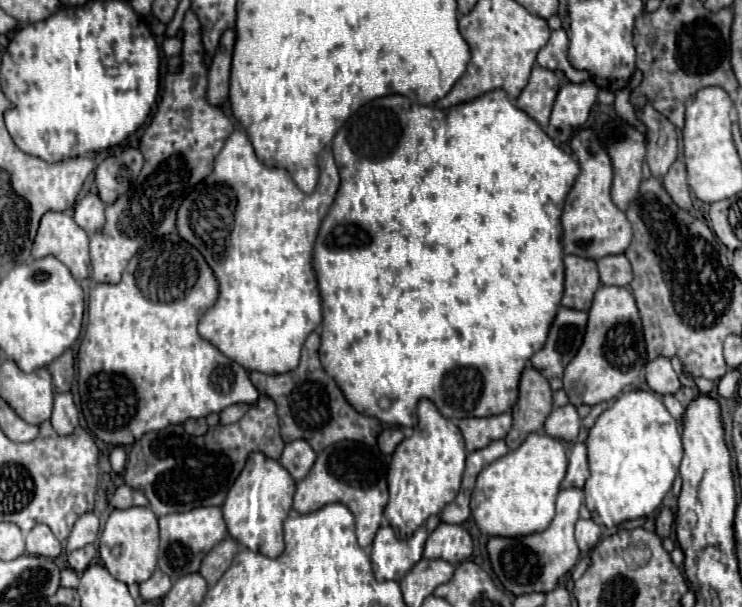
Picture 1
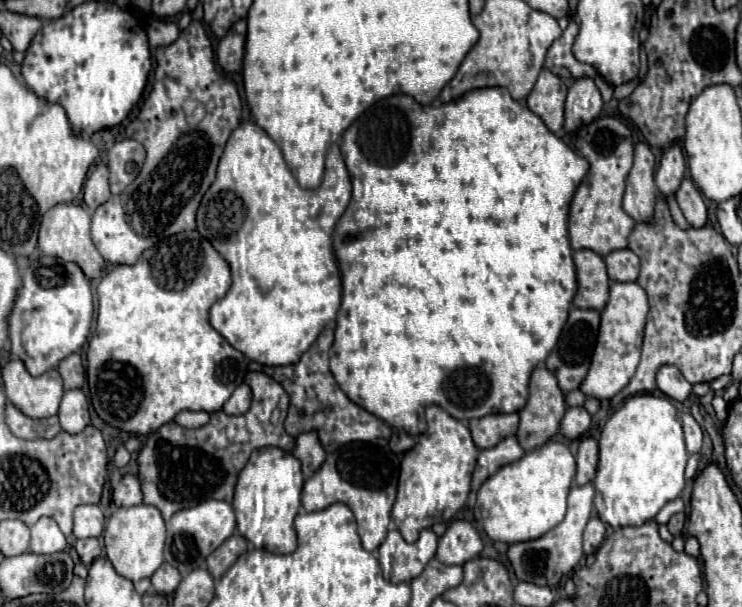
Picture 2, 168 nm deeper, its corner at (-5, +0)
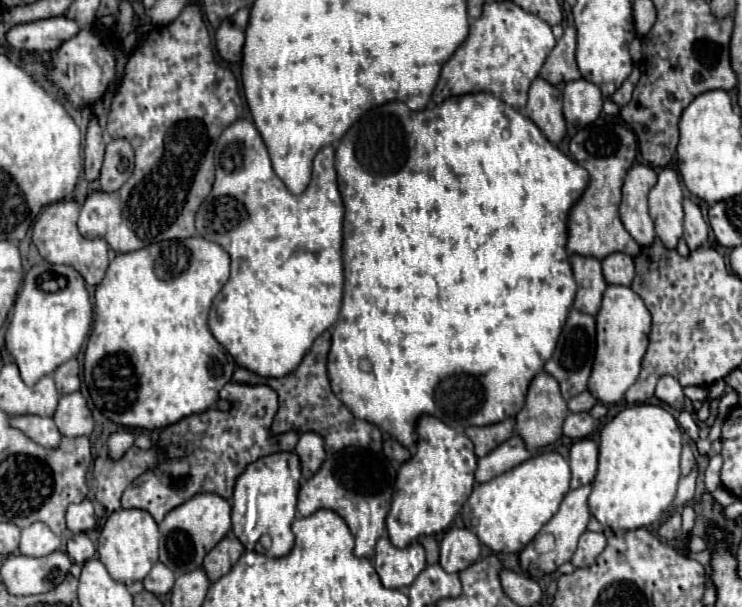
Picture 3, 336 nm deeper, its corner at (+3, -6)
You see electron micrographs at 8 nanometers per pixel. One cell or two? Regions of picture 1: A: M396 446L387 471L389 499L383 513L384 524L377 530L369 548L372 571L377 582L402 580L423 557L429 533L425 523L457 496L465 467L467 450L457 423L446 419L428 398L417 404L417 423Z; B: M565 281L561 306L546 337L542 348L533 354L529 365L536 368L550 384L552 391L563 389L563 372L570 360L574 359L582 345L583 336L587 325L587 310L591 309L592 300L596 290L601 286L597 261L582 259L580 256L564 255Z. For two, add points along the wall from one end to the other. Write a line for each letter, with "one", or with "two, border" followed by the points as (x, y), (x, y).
A: two, border (384, 522), (400, 538), (407, 538), (419, 526), (424, 525)
B: two, border (561, 306), (574, 309), (586, 311)

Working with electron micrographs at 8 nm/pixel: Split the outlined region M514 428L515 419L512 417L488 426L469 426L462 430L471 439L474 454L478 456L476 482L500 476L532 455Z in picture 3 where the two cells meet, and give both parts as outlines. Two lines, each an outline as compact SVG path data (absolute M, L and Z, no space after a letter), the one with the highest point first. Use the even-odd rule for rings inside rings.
M506 418L503 422L497 422L488 426L469 426L462 430L471 439L474 454L481 458L492 452L499 444L513 436L515 419Z
M516 432L511 438L499 444L492 452L477 459L475 469L476 482L484 482L500 476L503 472L525 462L532 452L528 451L521 437Z

